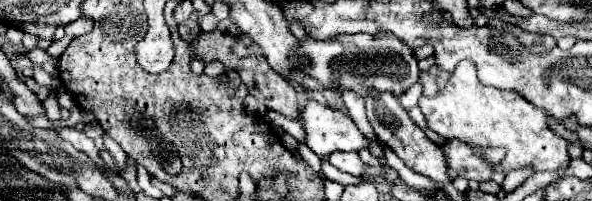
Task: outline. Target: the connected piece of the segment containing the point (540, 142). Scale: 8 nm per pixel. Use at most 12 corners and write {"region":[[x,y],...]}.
{"region":[[458,63],[446,87],[420,97],[446,139],[506,147],[502,171],[568,167],[568,143],[546,111],[482,85]]}

